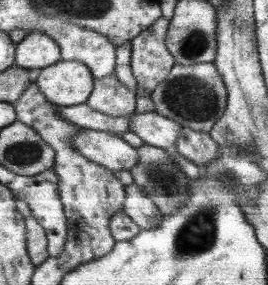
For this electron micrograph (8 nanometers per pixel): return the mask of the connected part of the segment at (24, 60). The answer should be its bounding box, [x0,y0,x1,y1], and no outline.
[16,32,61,72]

